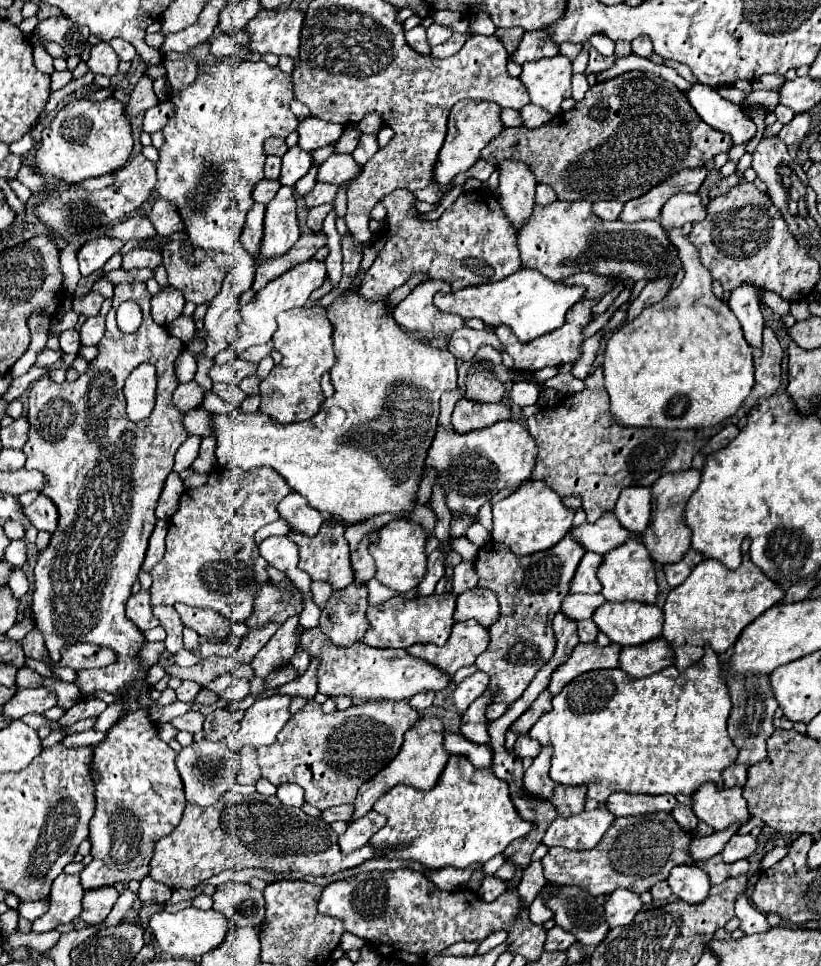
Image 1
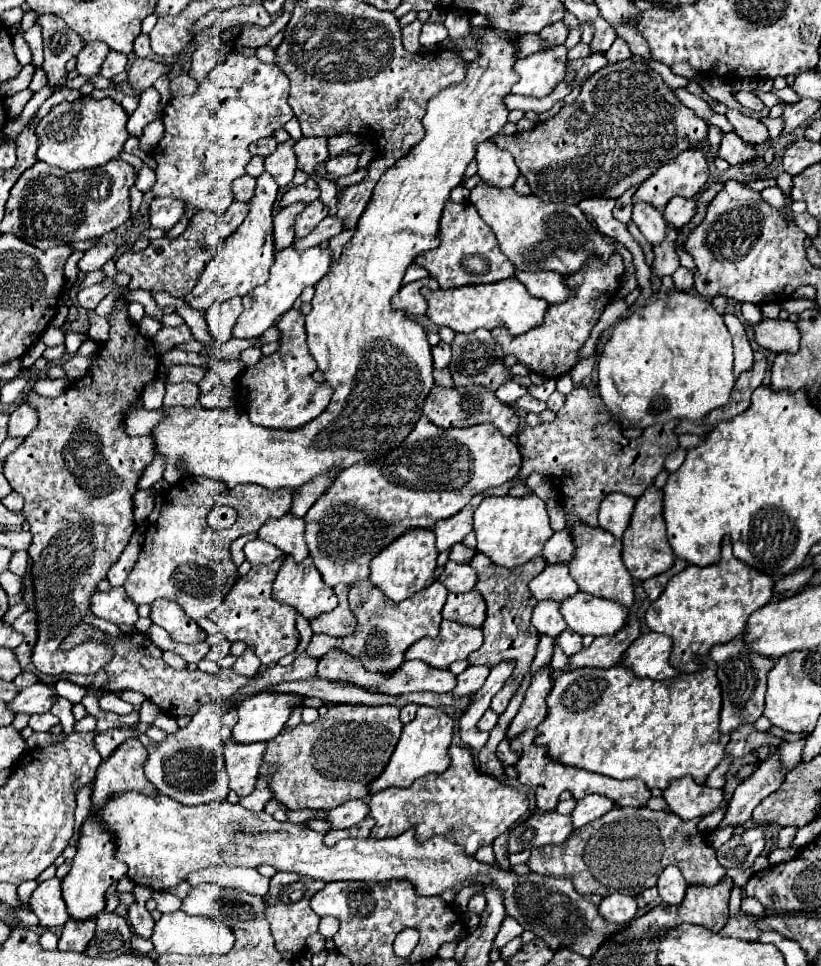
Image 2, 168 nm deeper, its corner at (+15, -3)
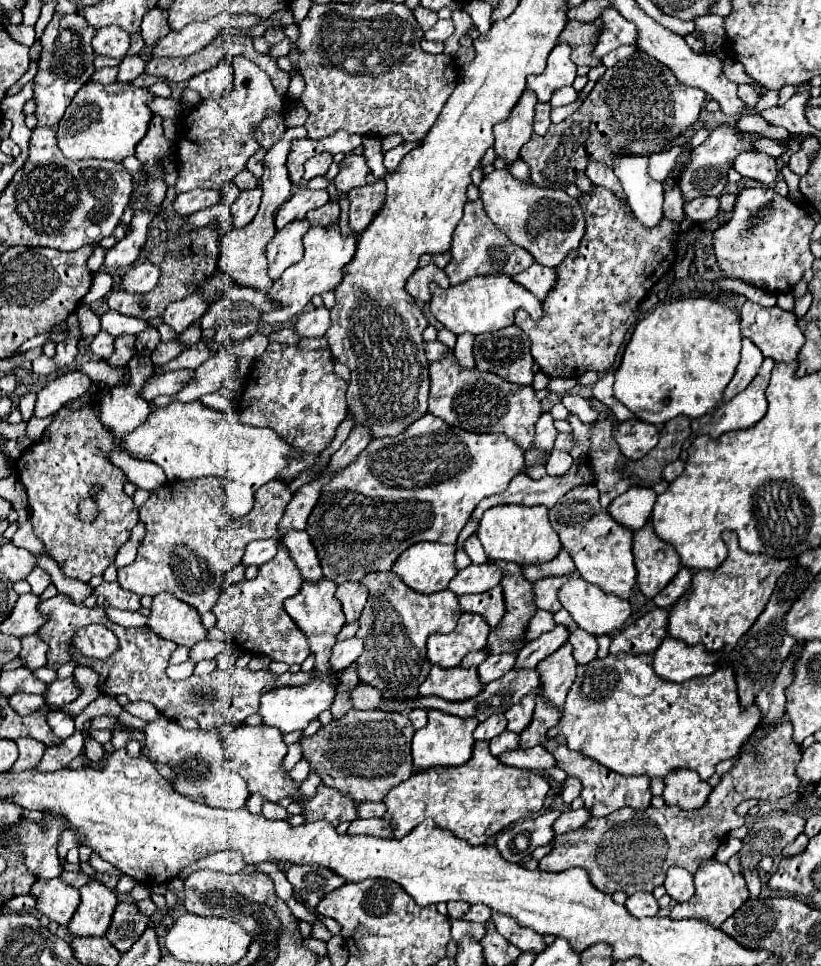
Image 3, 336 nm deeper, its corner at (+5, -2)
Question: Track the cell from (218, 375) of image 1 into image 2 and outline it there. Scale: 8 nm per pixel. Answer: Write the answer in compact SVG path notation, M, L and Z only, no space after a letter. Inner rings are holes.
M174 365L168 375L168 383L194 383L198 385L206 377L206 371L194 365Z

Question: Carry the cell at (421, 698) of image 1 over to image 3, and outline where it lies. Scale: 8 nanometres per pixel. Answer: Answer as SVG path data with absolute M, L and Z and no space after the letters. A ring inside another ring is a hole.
M414 708L414 710L410 710L408 718L412 720L412 726L414 726L416 730L424 728L426 722L428 722L428 718L426 718L426 710L422 710L422 708Z

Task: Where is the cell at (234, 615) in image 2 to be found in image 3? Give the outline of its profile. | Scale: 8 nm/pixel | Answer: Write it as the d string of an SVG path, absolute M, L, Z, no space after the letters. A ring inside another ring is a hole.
M278 540L278 554L258 568L258 576L254 580L242 580L222 592L214 608L218 628L246 652L264 654L276 662L302 664L310 654L310 646L306 636L298 630L298 626L294 626L292 618L284 610L284 600L298 594L300 586L302 576L298 574L294 560L290 560L288 548L282 540Z

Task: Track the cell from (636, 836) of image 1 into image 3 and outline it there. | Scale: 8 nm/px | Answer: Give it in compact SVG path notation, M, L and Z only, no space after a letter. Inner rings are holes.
M784 714L770 726L766 722L758 724L764 730L760 742L746 740L734 766L720 778L720 784L712 788L708 802L696 810L682 810L678 806L662 806L648 810L630 810L620 808L604 818L590 818L582 828L554 838L554 850L538 862L538 868L544 872L564 872L568 868L580 866L588 872L592 884L606 892L614 894L618 890L632 896L634 892L652 892L656 886L664 884L666 872L672 866L686 868L696 872L698 866L714 858L718 846L726 838L728 830L740 828L744 818L736 814L736 806L750 798L760 800L778 800L786 794L798 792L798 776L794 774L800 762L800 746L792 740L792 724Z

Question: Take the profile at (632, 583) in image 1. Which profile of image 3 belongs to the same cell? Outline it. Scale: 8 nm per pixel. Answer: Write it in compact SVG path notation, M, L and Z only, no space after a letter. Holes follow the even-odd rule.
M578 486L564 494L550 508L552 528L558 532L562 546L572 556L576 570L586 582L600 586L602 590L628 598L636 584L636 568L632 562L632 530L620 526L598 500L594 486Z

